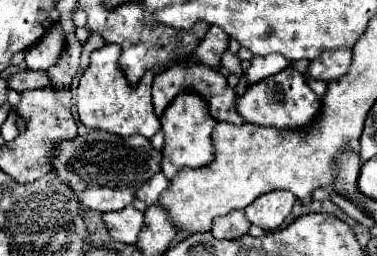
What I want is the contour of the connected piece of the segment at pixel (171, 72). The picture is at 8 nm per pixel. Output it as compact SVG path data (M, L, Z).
M171 65L163 71L159 71L153 79L153 87L151 87L151 93L153 93L153 107L155 107L155 115L161 117L161 113L165 111L165 107L173 101L173 97L177 97L179 93L183 91L197 91L197 93L203 93L213 117L217 121L231 121L231 123L243 123L243 119L235 113L235 91L231 91L231 87L227 85L227 79L209 69L207 65L191 65L191 67L179 67L179 65Z

